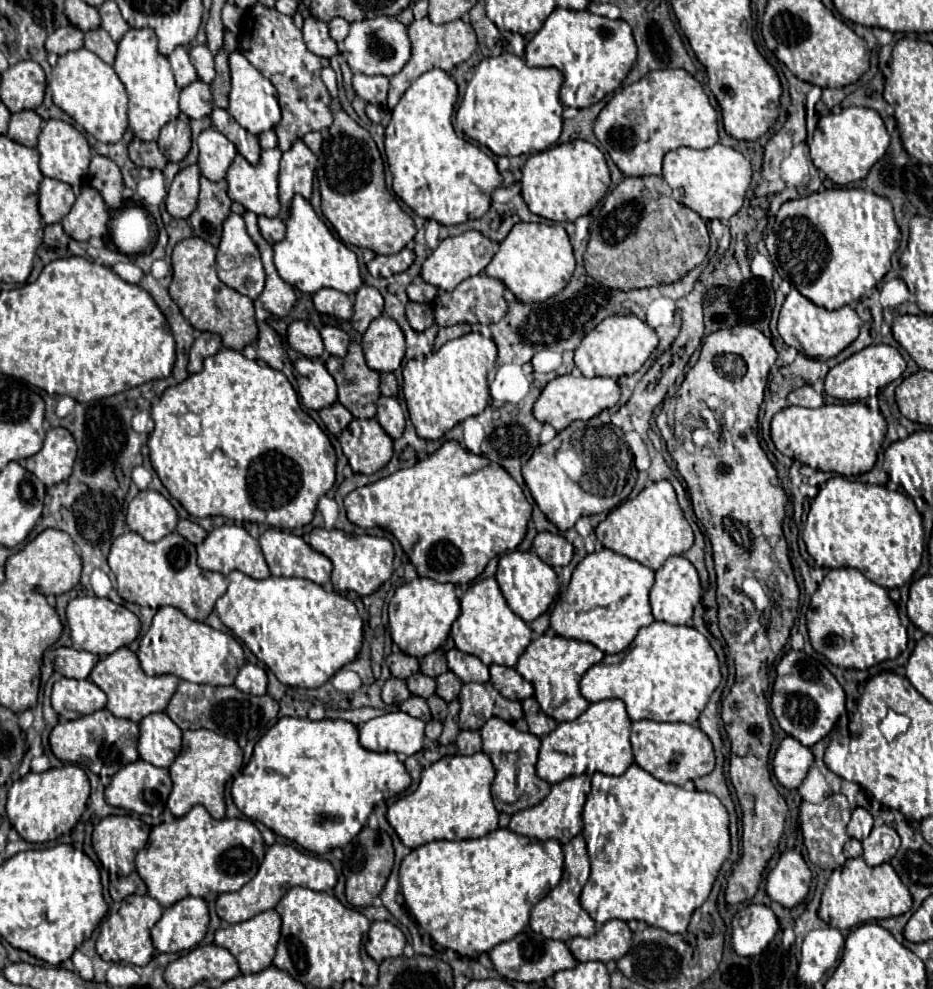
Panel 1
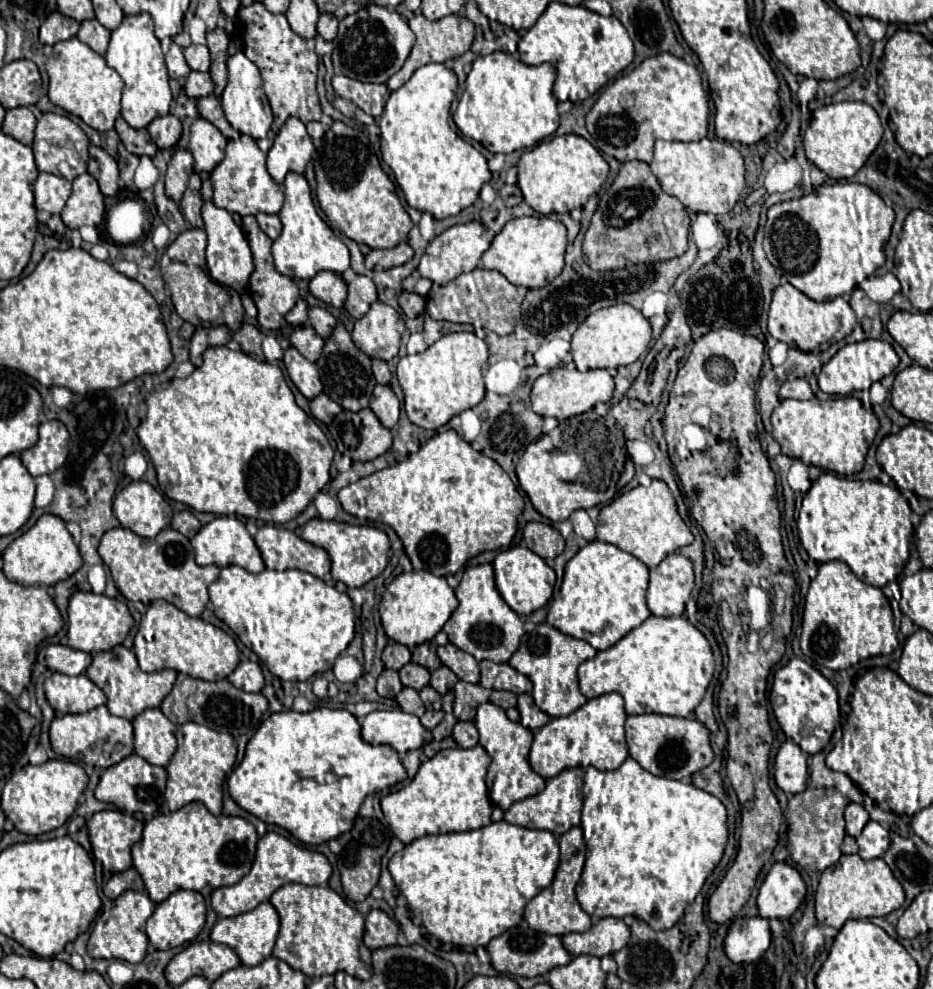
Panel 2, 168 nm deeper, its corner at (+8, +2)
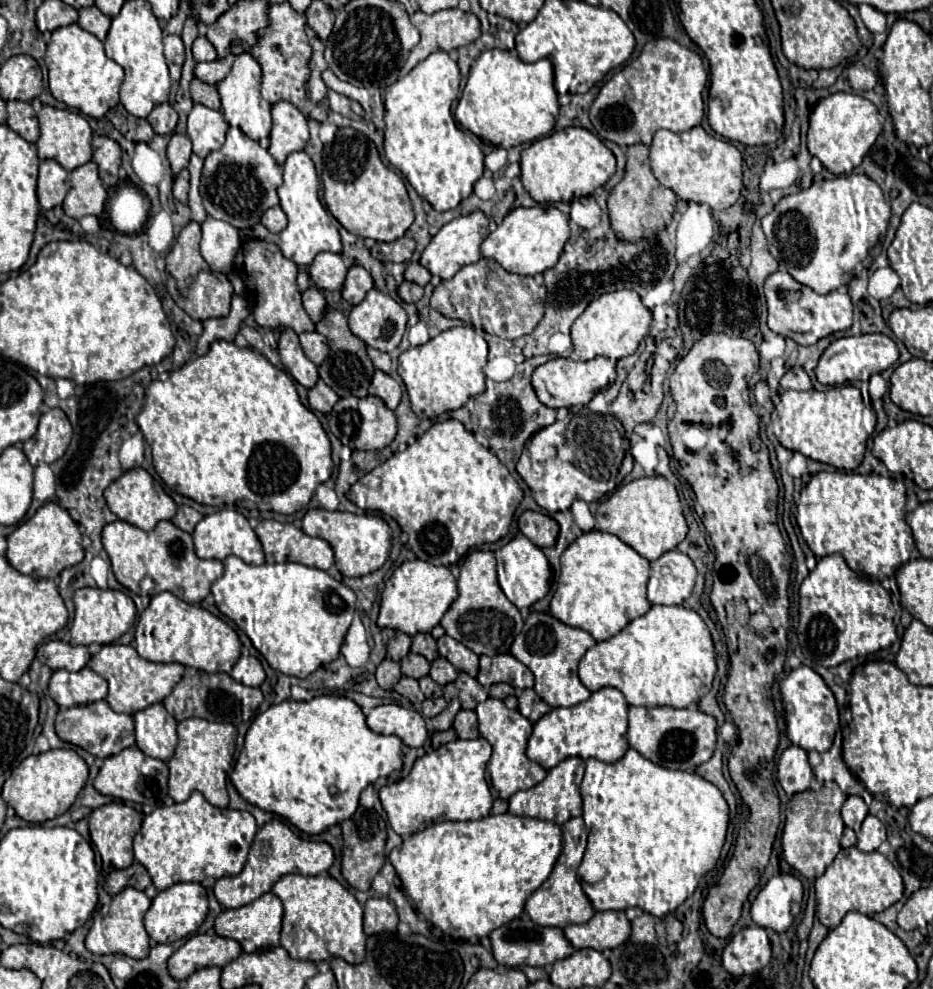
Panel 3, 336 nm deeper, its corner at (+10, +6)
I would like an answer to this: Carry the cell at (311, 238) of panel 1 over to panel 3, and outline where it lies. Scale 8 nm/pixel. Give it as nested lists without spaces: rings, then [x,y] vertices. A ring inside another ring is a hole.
[[[305,150],[291,152],[287,156],[283,164],[283,184],[277,188],[277,192],[289,224],[283,232],[269,234],[269,240],[281,248],[283,256],[293,260],[297,266],[309,266],[319,252],[341,252],[341,236],[331,224],[331,214],[319,200],[319,176]]]

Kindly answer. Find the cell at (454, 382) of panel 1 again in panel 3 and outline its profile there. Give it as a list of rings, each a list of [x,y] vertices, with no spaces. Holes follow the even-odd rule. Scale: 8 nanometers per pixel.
[[[469,326],[449,328],[423,346],[405,350],[399,356],[399,376],[407,386],[411,410],[419,418],[435,418],[461,408],[471,396],[485,390],[483,369],[488,360],[488,344]]]

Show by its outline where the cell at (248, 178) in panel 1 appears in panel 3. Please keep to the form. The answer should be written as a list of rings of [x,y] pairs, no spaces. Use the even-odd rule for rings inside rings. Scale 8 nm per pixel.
[[[239,128],[227,130],[225,144],[205,158],[201,176],[203,206],[211,218],[229,222],[237,230],[247,230],[259,224],[263,212],[279,204],[277,186],[283,182],[283,168],[275,158],[259,146],[259,142],[247,138]]]

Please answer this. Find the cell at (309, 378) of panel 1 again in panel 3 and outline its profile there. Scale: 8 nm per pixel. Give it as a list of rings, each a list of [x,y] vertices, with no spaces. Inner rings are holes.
[[[287,328],[283,330],[281,338],[279,338],[279,346],[277,346],[279,354],[281,354],[281,362],[285,366],[285,370],[305,388],[313,388],[317,382],[317,366],[305,356],[301,344],[299,344],[299,336]]]

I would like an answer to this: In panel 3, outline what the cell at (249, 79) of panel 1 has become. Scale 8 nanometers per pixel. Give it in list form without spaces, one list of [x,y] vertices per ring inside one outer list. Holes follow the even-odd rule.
[[[251,54],[235,56],[235,64],[233,64],[231,72],[227,74],[225,80],[221,80],[217,84],[219,96],[221,96],[221,112],[223,112],[225,120],[231,126],[241,128],[251,140],[267,138],[271,132],[271,104],[261,98],[259,84],[261,84],[261,68]]]

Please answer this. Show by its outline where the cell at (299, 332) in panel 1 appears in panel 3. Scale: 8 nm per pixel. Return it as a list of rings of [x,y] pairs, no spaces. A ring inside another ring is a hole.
[[[305,332],[299,336],[301,344],[303,344],[303,352],[307,352],[307,358],[315,364],[315,366],[321,366],[323,360],[327,358],[329,354],[329,344],[327,344],[327,338],[321,336],[319,332]]]

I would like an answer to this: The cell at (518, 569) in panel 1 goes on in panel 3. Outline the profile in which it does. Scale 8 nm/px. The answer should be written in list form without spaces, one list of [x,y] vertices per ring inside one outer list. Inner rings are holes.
[[[525,536],[513,538],[509,544],[499,548],[495,556],[497,556],[497,574],[499,574],[501,590],[517,608],[533,606],[549,592],[549,580],[551,580],[549,560],[541,552],[541,548],[537,548],[531,540],[527,540]]]

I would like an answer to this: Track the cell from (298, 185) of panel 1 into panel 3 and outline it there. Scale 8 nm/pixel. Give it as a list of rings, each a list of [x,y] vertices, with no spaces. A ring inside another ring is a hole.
[[[279,100],[271,108],[273,116],[273,130],[271,130],[271,156],[283,164],[287,154],[303,150],[309,140],[307,118],[303,112],[287,100]]]

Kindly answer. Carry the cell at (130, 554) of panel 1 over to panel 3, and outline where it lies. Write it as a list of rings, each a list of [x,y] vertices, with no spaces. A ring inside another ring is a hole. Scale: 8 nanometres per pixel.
[[[123,520],[111,522],[103,528],[103,548],[111,558],[119,584],[135,594],[159,594],[169,590],[189,604],[199,604],[211,592],[211,584],[223,576],[221,560],[199,558],[193,550],[191,534],[183,532],[169,520],[159,522],[149,532]]]

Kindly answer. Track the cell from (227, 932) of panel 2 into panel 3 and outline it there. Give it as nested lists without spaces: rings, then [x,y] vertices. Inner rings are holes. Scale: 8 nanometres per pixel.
[[[267,892],[267,894],[263,894],[261,898],[257,898],[255,902],[247,904],[247,906],[233,908],[233,910],[223,910],[215,918],[215,930],[217,930],[219,936],[237,940],[243,946],[245,952],[255,952],[259,948],[279,946],[281,918],[283,918],[283,904],[281,904],[281,900],[273,892]]]

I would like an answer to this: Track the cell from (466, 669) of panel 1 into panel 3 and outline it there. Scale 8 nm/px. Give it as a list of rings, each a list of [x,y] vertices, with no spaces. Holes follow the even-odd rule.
[[[447,634],[441,636],[437,640],[437,644],[439,644],[439,654],[443,658],[447,658],[459,672],[467,672],[469,676],[477,676],[477,672],[479,672],[479,656],[473,650],[469,650],[467,646],[463,646],[461,642],[453,640]]]

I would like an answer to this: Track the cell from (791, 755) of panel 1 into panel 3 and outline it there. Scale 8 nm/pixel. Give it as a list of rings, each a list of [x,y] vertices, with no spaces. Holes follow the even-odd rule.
[[[789,746],[779,758],[777,778],[787,796],[809,790],[813,780],[813,770],[807,760],[807,752],[799,746]]]

